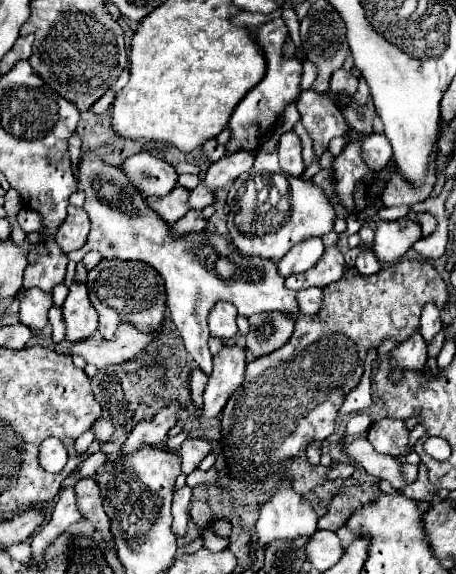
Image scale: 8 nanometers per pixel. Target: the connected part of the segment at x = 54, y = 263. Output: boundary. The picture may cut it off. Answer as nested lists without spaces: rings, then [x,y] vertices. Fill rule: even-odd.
[[[40,242],[40,256],[34,264],[30,264],[24,272],[22,290],[38,286],[44,292],[52,292],[52,288],[64,280],[66,274],[66,254],[54,246],[54,242]]]

